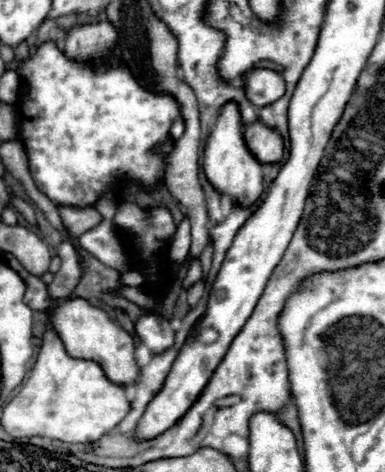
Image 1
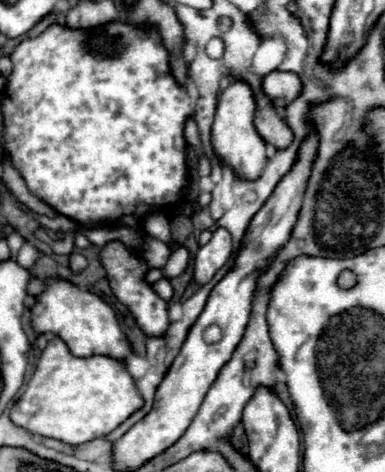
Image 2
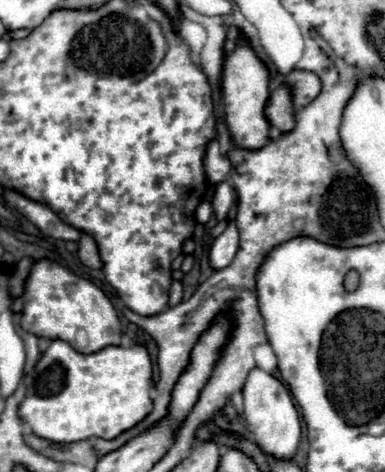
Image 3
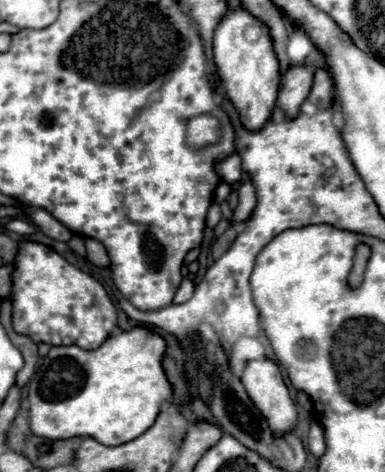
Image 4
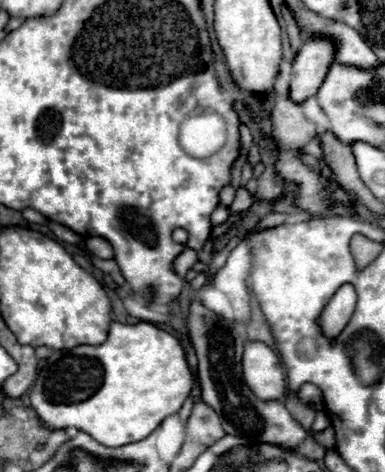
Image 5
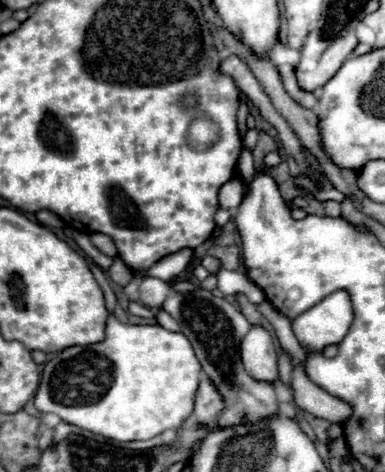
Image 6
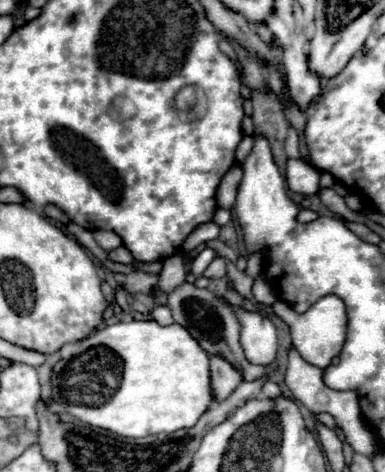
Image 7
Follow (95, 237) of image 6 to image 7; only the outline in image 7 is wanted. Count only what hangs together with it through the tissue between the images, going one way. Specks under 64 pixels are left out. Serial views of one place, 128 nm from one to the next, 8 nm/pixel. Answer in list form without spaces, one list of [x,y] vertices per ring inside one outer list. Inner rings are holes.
[[[94,230],[94,240],[100,248],[104,248],[108,252],[122,246],[122,238],[116,232],[108,232],[108,230]]]

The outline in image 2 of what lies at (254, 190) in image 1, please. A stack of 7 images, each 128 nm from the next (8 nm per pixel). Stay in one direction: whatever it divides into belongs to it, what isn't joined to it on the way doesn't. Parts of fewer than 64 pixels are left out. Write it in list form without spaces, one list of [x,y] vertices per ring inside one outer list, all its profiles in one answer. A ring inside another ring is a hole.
[[[232,78],[230,86],[222,90],[218,100],[218,110],[212,126],[212,146],[214,152],[234,168],[234,172],[240,172],[240,176],[248,176],[250,180],[260,176],[266,164],[266,142],[254,126],[254,114],[256,114],[256,96],[250,84],[246,80]]]

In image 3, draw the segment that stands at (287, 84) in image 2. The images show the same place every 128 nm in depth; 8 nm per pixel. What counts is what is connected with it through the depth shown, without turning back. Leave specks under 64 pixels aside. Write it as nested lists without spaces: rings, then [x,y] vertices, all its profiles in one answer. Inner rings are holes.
[[[296,70],[296,72],[288,74],[286,82],[292,86],[294,106],[298,106],[298,108],[308,106],[310,100],[314,100],[320,94],[320,80],[318,80],[318,76],[314,72]]]

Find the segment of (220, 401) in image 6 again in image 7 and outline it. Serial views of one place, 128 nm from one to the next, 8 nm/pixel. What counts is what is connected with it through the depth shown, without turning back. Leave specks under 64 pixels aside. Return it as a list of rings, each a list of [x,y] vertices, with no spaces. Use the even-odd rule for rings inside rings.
[[[220,354],[210,358],[210,376],[212,376],[212,392],[216,396],[216,402],[228,398],[234,388],[242,382],[242,374]]]

